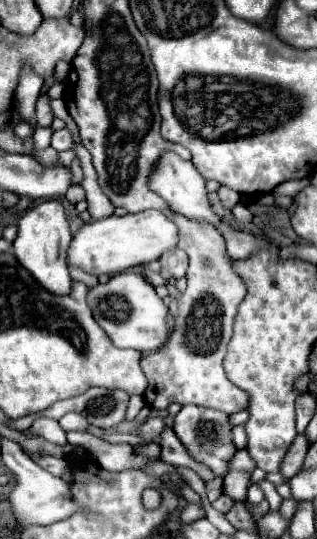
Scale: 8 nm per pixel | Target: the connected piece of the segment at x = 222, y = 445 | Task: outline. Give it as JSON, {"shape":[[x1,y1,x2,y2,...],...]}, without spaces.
{"shape":[[184,404,174,420,174,432,182,440,182,444,190,450,194,460,204,462,218,476,222,476,226,472,228,460,236,452,230,430,232,430,232,426,228,424,228,414,224,414,220,410,212,410,212,408,202,408,196,404]]}

